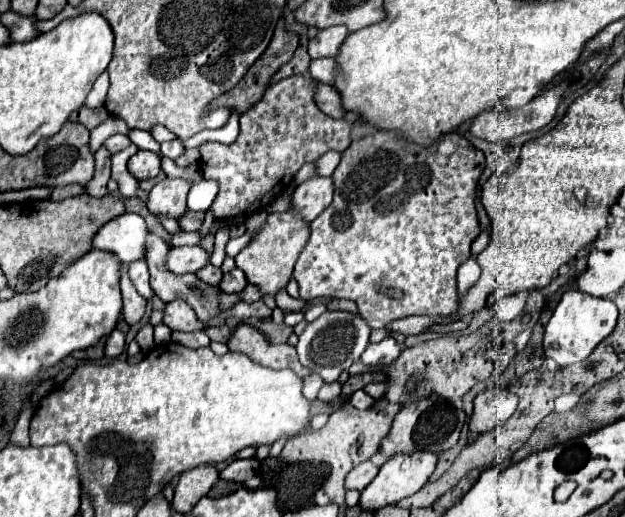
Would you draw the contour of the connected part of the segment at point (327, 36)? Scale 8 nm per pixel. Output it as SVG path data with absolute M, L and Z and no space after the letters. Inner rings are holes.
M330 27L330 29L318 31L318 35L308 43L310 57L312 59L336 57L344 37L348 37L348 29L346 27Z

